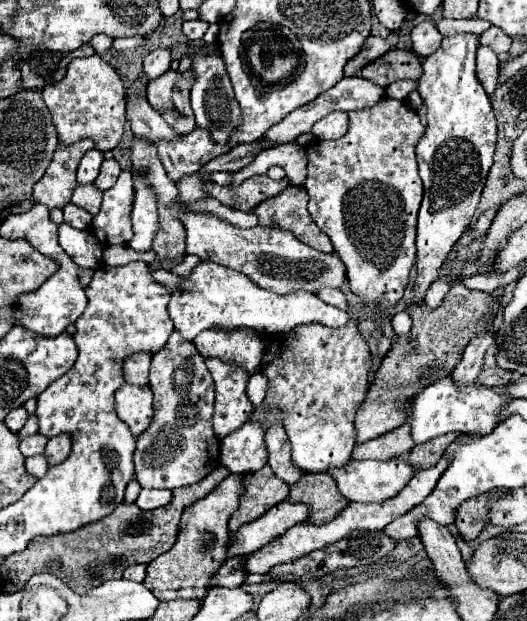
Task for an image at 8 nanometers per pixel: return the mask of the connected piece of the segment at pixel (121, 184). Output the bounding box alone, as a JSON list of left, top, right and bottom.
[92,170,132,244]

